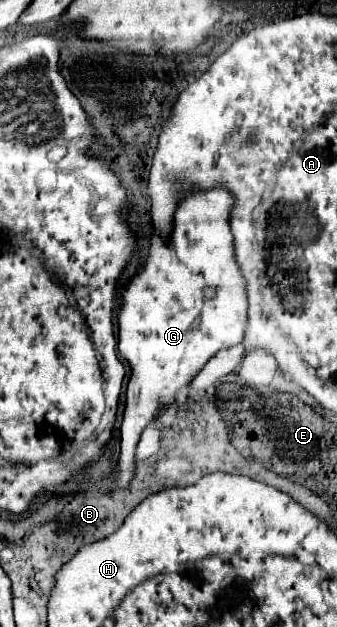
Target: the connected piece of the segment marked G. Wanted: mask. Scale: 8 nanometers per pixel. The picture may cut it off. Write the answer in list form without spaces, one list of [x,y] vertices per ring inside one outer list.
[[[225,187],[187,193],[175,211],[169,241],[153,233],[143,269],[123,291],[119,353],[131,365],[131,379],[121,423],[121,455],[117,477],[113,479],[115,489],[127,487],[135,477],[135,449],[143,429],[177,403],[177,395],[217,351],[229,349],[243,339],[247,291],[233,257],[229,229],[231,203],[233,199]]]

